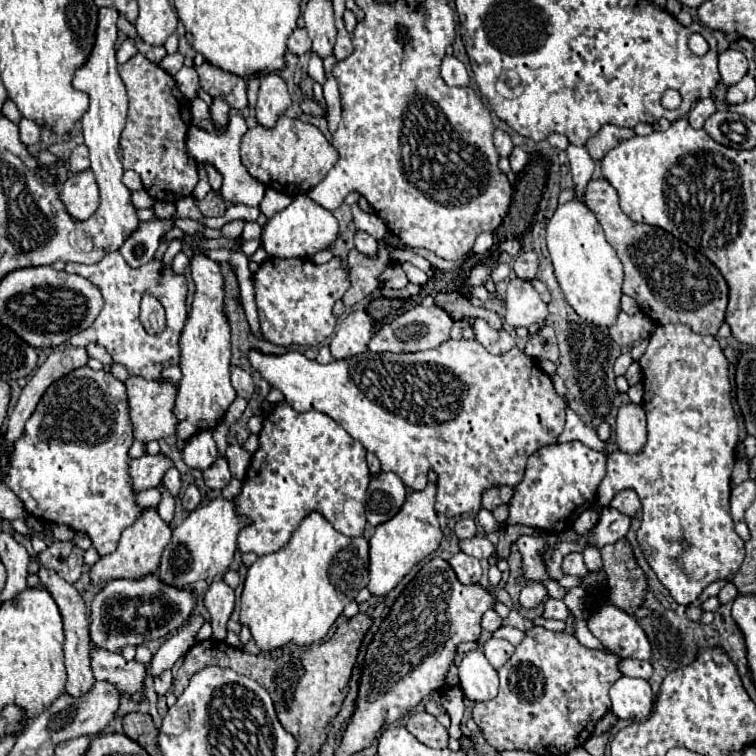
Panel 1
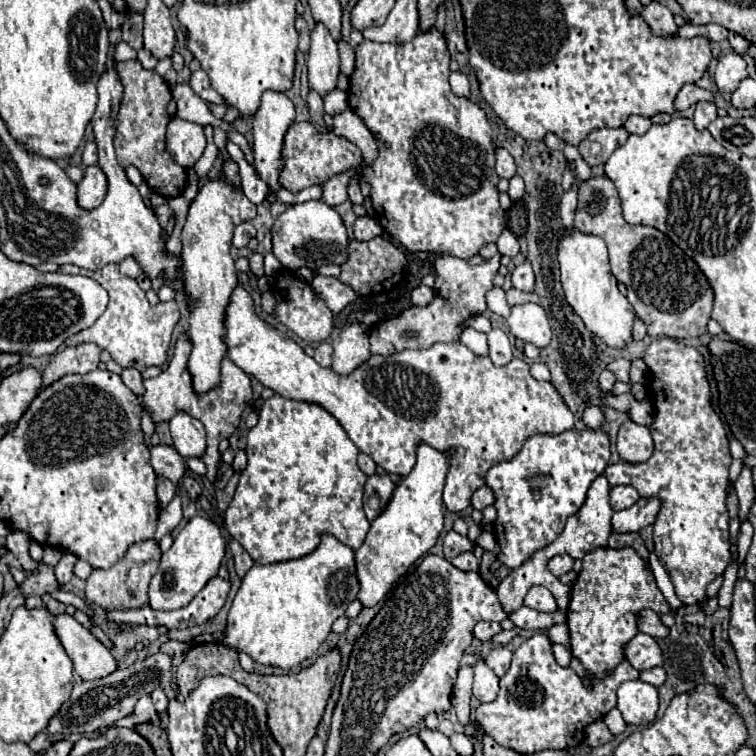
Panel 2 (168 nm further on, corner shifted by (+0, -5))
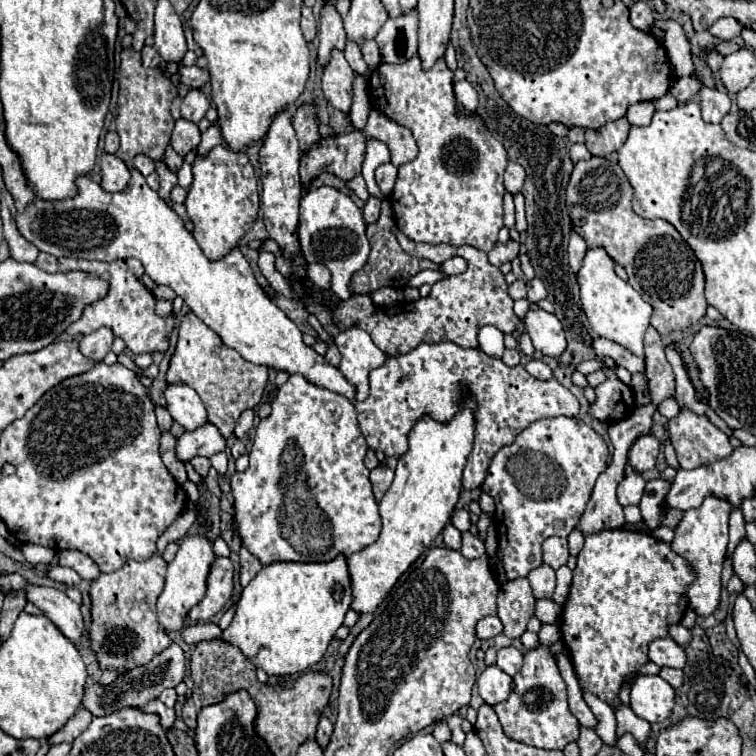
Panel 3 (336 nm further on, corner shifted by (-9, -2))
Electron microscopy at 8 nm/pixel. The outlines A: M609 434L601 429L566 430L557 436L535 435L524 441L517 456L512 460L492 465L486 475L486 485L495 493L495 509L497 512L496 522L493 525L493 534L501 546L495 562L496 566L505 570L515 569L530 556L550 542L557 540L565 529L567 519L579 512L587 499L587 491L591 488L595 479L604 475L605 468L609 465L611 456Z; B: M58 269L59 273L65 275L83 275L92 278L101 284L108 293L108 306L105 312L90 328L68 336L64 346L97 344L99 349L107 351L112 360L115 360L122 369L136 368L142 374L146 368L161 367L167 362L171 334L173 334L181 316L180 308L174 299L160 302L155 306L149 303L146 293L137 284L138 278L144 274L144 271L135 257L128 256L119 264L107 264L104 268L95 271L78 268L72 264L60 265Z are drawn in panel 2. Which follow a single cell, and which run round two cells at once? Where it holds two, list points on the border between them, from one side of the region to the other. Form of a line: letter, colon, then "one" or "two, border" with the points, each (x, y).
A: one
B: two, border (119, 264), (119, 270), (124, 275), (137, 279)

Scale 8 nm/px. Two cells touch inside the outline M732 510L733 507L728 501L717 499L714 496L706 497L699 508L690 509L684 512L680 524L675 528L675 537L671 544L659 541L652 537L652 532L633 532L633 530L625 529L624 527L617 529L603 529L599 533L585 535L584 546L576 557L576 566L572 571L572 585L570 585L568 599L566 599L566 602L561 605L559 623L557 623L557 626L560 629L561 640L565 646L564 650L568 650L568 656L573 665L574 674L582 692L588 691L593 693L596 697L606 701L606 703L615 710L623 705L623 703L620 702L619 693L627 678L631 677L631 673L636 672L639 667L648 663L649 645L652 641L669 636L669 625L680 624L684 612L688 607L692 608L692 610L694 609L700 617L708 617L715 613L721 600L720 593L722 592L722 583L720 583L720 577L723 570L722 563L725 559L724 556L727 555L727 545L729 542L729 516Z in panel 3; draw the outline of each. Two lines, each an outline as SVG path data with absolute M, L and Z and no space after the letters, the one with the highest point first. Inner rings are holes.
M714 496L704 499L699 508L690 509L684 512L680 524L675 528L674 541L671 546L675 553L685 557L693 564L696 579L689 585L688 600L689 607L694 609L698 616L708 617L715 613L721 600L722 583L722 563L727 555L727 545L729 542L729 516L733 507Z
M624 527L585 535L584 546L576 557L576 566L572 571L568 599L561 605L557 626L580 690L603 699L613 710L623 705L619 693L627 678L648 663L650 643L669 636L669 625L680 624L689 607L689 585L696 579L689 560L675 553L670 543L652 536L652 532L633 532Z

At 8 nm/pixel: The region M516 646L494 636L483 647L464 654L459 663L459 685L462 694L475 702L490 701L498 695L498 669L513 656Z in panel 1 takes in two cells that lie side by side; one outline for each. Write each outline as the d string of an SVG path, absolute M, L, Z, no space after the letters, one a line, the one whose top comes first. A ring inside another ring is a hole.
M493 636L481 648L489 663L493 665L495 670L498 670L513 656L516 646L511 645L506 639L495 638Z
M481 647L464 654L458 666L458 686L464 697L473 702L483 702L498 695L498 670L489 663Z

